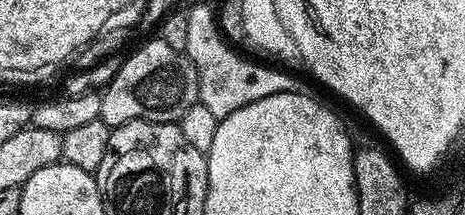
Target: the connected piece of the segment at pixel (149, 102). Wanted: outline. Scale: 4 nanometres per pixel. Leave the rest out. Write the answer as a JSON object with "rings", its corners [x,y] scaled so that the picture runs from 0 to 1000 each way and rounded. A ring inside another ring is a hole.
{"rings":[[[348,177],[329,181],[325,200],[292,223],[256,302],[228,423],[217,428],[215,544],[241,600],[295,553],[329,572],[383,572],[404,507],[430,479],[426,330],[415,284],[398,247],[357,209]]]}

